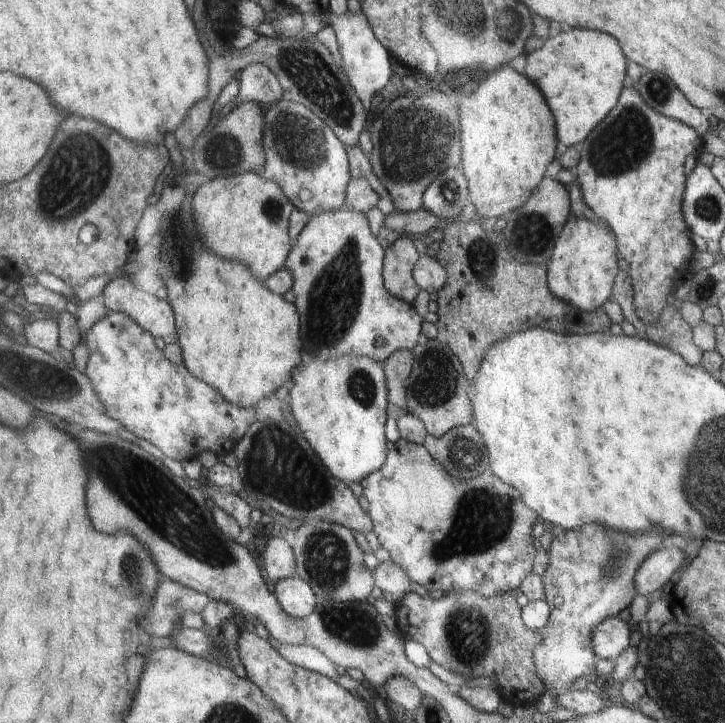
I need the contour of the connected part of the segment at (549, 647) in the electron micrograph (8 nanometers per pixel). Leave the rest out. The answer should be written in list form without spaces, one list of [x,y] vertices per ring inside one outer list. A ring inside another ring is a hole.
[[[600,524],[584,526],[576,534],[565,531],[554,537],[548,550],[549,565],[542,577],[551,616],[544,628],[545,640],[537,646],[533,662],[555,704],[562,693],[572,691],[582,674],[594,672],[594,651],[590,642],[593,630],[632,604],[638,595],[637,572],[649,554],[658,548],[660,540],[662,536],[658,534],[616,532]]]

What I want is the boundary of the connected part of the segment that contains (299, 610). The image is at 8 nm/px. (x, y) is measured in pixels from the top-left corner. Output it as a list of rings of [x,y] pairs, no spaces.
[[[298,576],[280,579],[275,583],[274,594],[282,610],[295,619],[306,618],[317,608],[313,587]]]

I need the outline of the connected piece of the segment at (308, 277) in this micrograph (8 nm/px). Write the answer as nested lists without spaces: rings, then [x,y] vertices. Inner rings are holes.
[[[346,208],[328,211],[327,213],[316,213],[310,216],[308,224],[295,240],[294,248],[289,254],[289,260],[285,262],[284,268],[291,272],[293,278],[291,289],[296,295],[294,306],[298,308],[299,314],[302,314],[302,346],[306,346],[305,349],[311,355],[323,361],[344,357],[345,355],[354,355],[374,359],[376,362],[384,362],[397,351],[413,351],[416,348],[418,338],[420,338],[421,326],[424,324],[423,318],[418,315],[414,306],[397,299],[389,293],[388,288],[384,288],[385,282],[382,282],[382,258],[385,258],[384,250],[380,248],[378,240],[370,232],[367,216],[362,216],[362,214],[349,211]]]

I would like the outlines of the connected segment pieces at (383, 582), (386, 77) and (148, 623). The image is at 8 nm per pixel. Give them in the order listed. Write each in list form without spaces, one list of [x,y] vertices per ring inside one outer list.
[[[392,560],[384,561],[380,566],[372,572],[375,587],[392,594],[394,602],[402,601],[405,592],[409,590],[409,577],[405,571],[401,569]]]
[[[352,9],[345,15],[337,16],[333,14],[332,19],[331,26],[335,30],[339,52],[342,56],[340,68],[344,71],[350,86],[355,90],[356,96],[361,100],[365,110],[374,108],[370,100],[374,98],[374,94],[378,90],[382,90],[390,82],[390,74],[392,74],[386,48],[374,34],[372,27],[369,25],[369,19],[364,14],[358,15]]]
[[[166,578],[156,587],[156,592],[153,594],[151,609],[143,620],[144,630],[151,637],[168,637],[176,628],[175,621],[190,612],[201,615],[211,599],[207,594]]]

